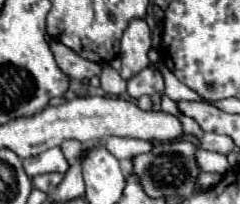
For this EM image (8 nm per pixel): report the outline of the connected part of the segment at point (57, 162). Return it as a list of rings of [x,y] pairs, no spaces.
[[[53,147],[53,149],[47,149],[41,155],[25,159],[23,169],[29,177],[35,177],[35,175],[41,175],[41,173],[53,173],[53,171],[65,173],[69,169],[69,163],[67,163],[65,155],[61,153],[61,149]]]

